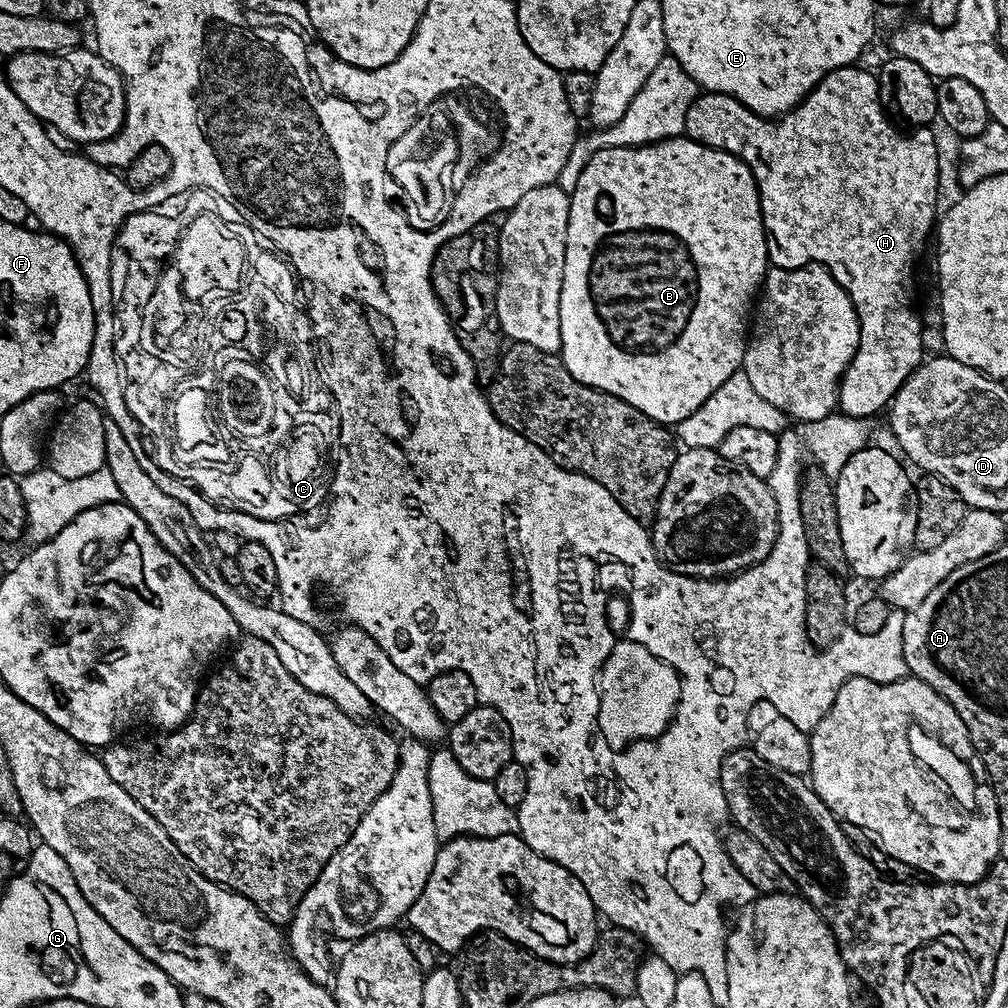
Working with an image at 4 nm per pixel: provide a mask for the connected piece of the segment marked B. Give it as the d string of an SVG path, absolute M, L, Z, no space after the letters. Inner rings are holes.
M687 138L659 140L656 144L640 144L637 148L603 148L588 159L586 170L578 174L578 186L574 186L570 193L570 203L572 209L566 226L566 258L560 295L560 359L578 382L628 400L630 406L642 410L642 414L659 424L681 424L743 365L746 329L750 324L748 307L751 304L753 307L754 297L761 291L768 275L768 234L764 231L760 209L760 187L750 166L721 148L711 148ZM662 190L664 202L654 202L652 194L662 194Z

